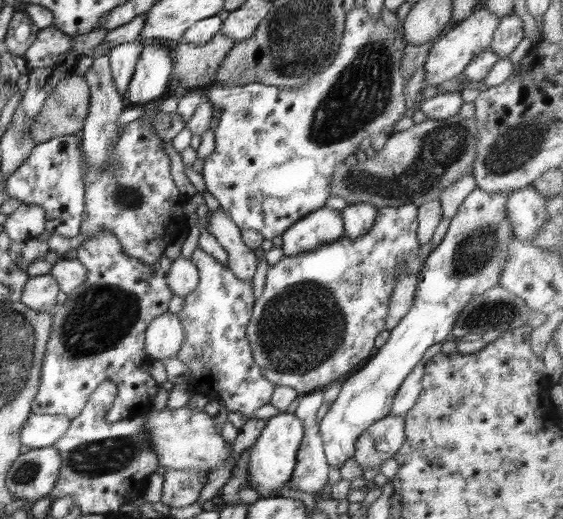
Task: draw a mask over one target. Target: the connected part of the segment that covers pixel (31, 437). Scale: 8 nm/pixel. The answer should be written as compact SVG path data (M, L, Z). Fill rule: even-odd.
M31 413L20 432L21 444L29 448L49 448L64 436L72 420L63 415Z

